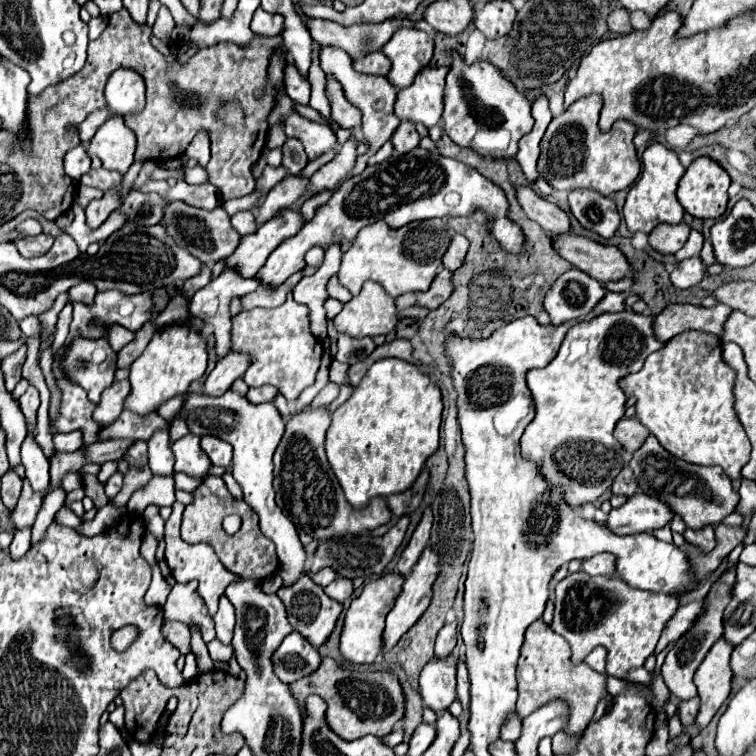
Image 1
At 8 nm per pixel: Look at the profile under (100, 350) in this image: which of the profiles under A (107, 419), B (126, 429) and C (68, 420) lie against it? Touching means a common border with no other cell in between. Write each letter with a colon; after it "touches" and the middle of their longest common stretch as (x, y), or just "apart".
A: touches (103, 391)
B: apart
C: touches (79, 386)

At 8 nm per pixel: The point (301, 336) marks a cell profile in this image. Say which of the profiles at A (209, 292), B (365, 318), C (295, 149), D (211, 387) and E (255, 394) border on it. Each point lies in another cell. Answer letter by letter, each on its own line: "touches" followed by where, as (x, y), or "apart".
A: touches (230, 334)
B: apart
C: apart
D: touches (248, 360)
E: touches (267, 384)

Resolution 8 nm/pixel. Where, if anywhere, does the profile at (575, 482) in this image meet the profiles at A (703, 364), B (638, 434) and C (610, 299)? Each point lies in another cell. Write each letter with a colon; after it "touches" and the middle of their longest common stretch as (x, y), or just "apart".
A: touches (637, 371)
B: touches (613, 433)
C: touches (608, 311)

